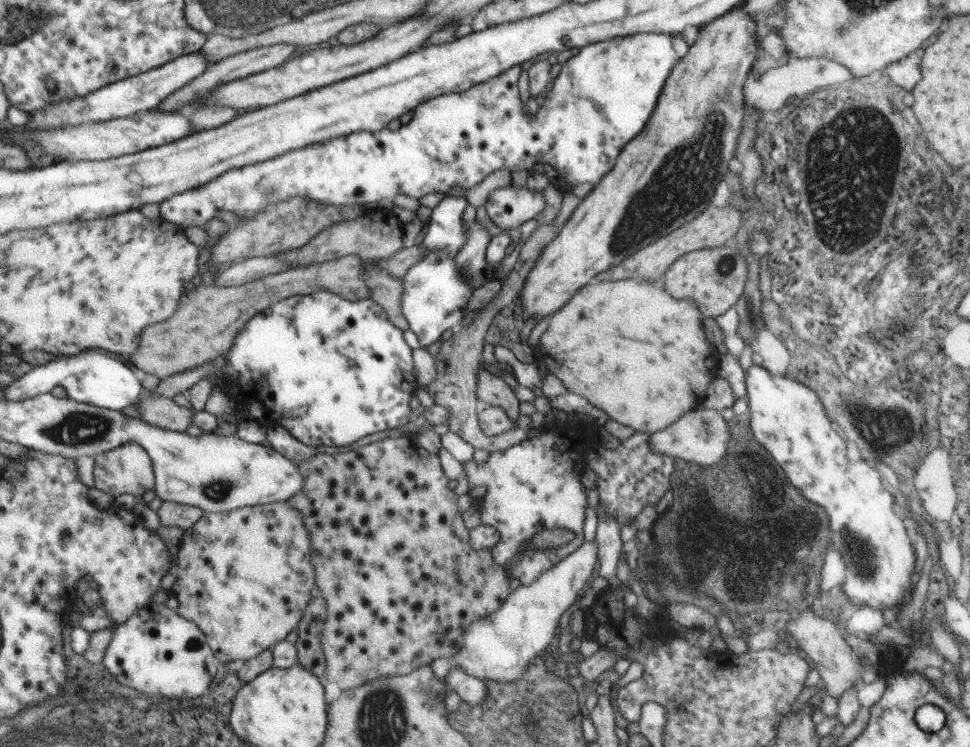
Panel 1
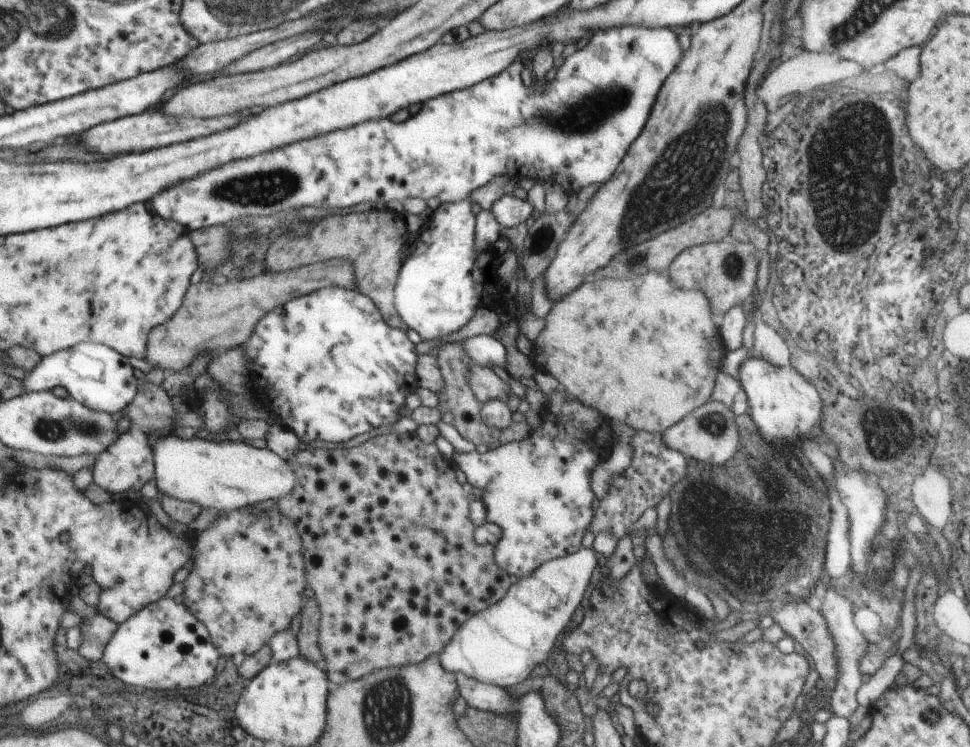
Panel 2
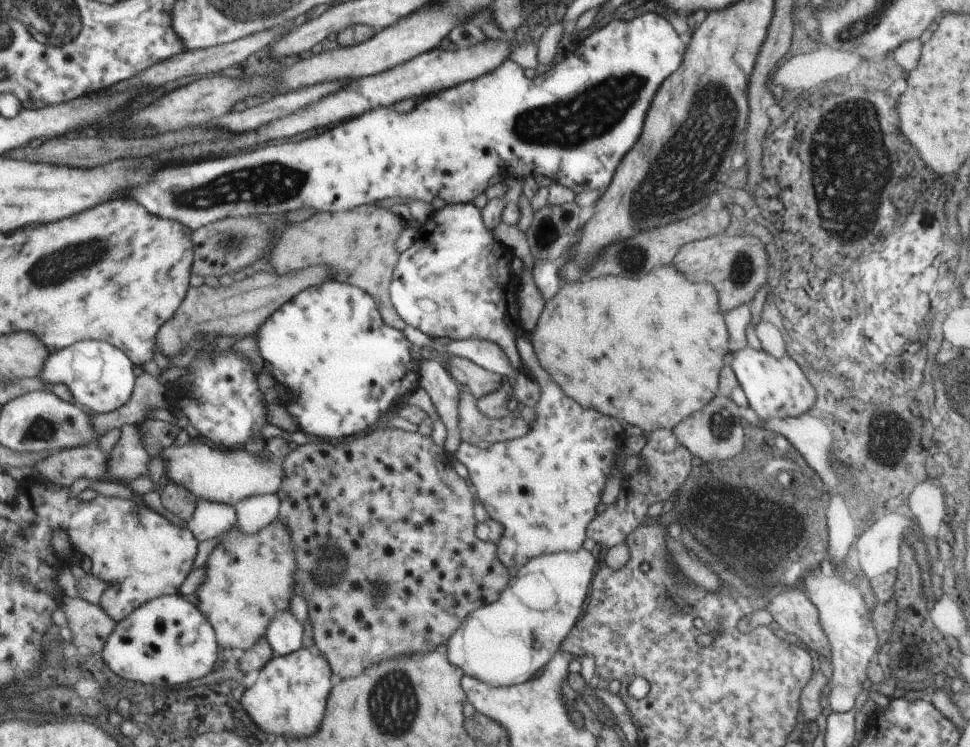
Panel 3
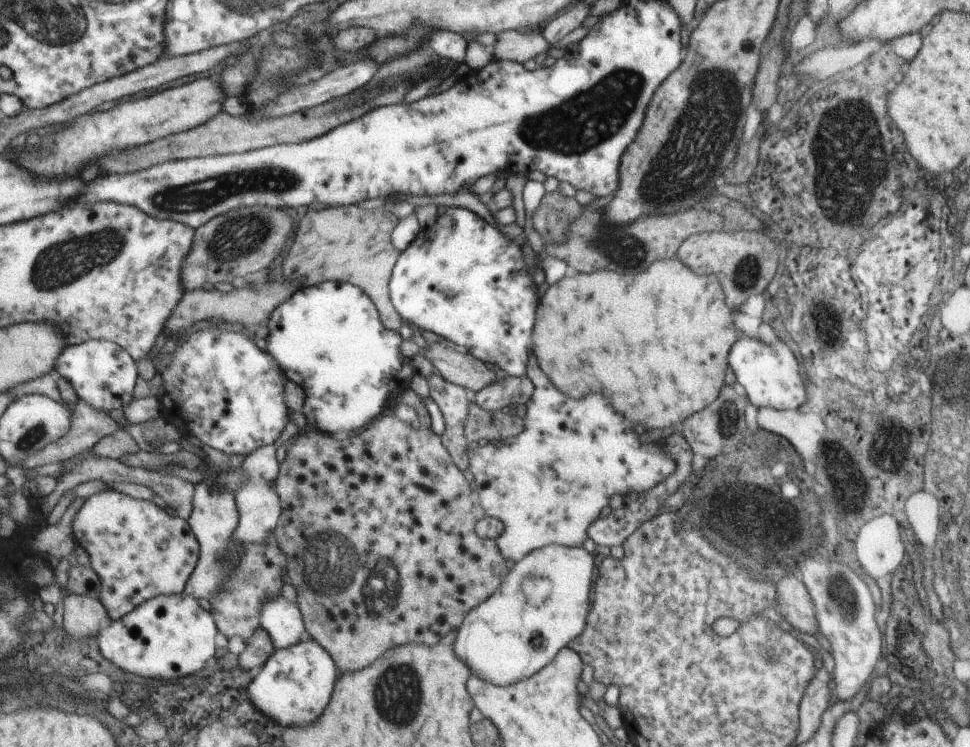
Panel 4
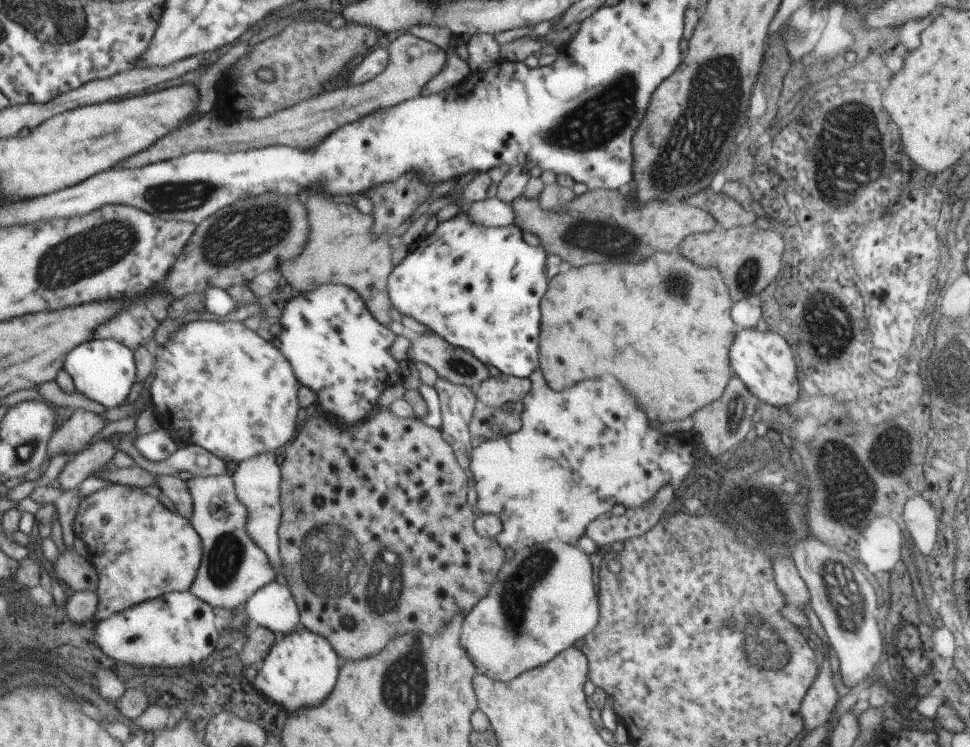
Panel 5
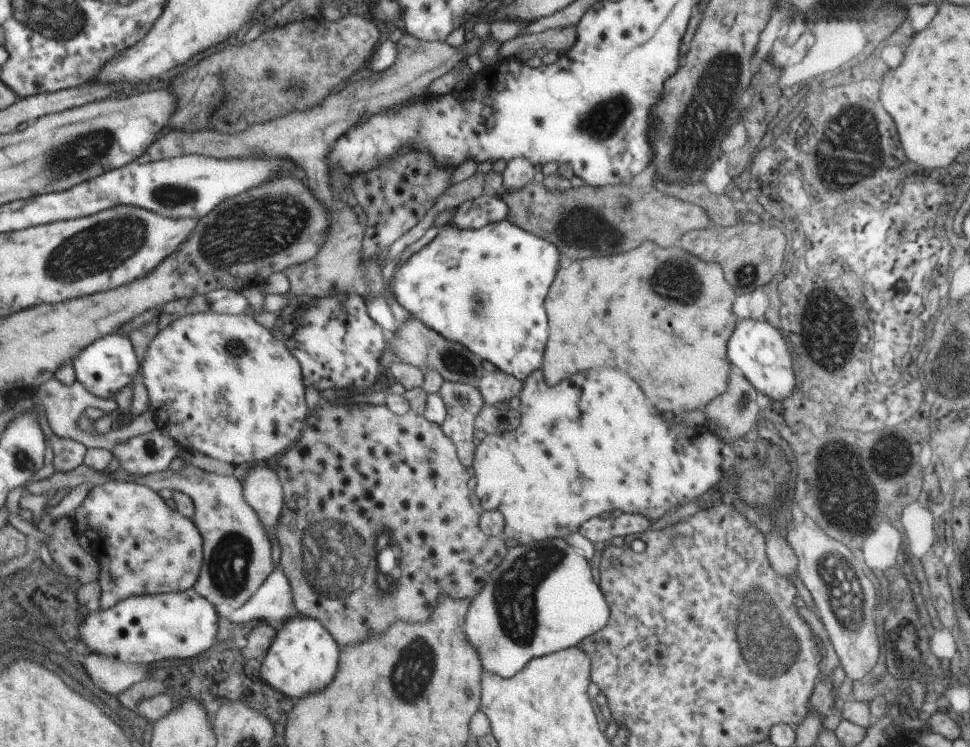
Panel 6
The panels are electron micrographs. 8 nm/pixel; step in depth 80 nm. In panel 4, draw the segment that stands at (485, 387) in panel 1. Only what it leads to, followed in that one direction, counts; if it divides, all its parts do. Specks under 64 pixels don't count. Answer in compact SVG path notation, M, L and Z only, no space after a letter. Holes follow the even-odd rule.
M423 342L420 353L434 365L448 382L471 390L476 394L484 387L499 381L496 372L474 355L450 346L448 342L426 345Z

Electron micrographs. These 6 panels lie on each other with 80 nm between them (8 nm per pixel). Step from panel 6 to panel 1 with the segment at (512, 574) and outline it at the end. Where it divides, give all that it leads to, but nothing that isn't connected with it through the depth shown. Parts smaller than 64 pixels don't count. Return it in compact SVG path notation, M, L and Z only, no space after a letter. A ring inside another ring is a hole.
M584 541L580 548L577 548L572 554L564 557L554 566L549 567L546 572L543 572L530 586L521 585L512 590L503 602L503 605L490 616L474 621L464 631L461 638L461 649L456 655L442 658L432 662L429 666L434 676L438 680L444 681L448 671L452 667L462 667L469 675L479 678L481 681L496 681L509 683L523 676L528 663L538 655L548 652L548 645L552 642L556 627L559 625L559 620L562 614L568 610L568 607L577 603L578 592L584 588L584 584L589 582L594 566L598 562L597 544L594 541Z

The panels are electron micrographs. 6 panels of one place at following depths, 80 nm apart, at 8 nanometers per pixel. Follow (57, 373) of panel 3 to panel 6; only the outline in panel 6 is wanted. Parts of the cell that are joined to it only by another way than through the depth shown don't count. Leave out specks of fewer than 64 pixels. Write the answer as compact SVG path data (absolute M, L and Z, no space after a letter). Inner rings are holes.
M112 333L108 338L100 338L96 346L88 346L88 350L82 350L70 364L74 367L76 381L82 383L90 394L99 399L114 400L116 391L134 382L139 373L139 362L131 340L116 333Z

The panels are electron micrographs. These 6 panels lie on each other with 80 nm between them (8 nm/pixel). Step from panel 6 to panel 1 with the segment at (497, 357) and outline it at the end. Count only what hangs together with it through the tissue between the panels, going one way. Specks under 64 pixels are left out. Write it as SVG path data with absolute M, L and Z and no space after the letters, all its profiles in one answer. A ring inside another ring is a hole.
M445 196L432 209L429 229L421 244L425 257L406 273L403 284L403 313L409 328L416 334L422 347L434 344L448 328L461 324L464 308L474 291L455 263L455 256L462 250L470 229L462 226L462 212L466 208L465 197Z

